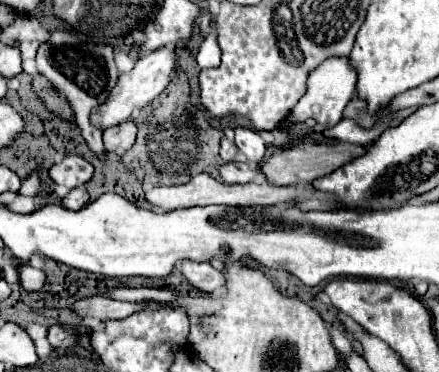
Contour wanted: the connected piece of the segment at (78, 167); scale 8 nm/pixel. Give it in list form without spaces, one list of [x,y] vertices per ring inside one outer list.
[[[67,154],[59,164],[53,164],[49,168],[49,178],[55,184],[67,186],[67,188],[83,186],[85,182],[89,182],[91,176],[93,176],[93,166],[75,154]]]

